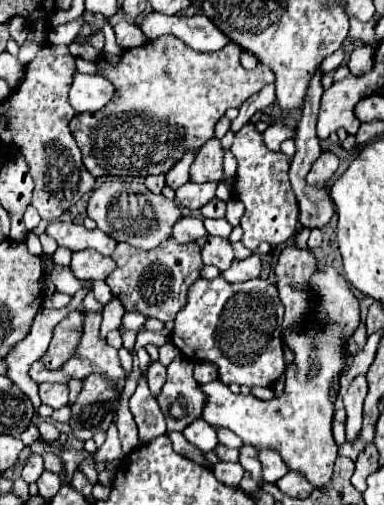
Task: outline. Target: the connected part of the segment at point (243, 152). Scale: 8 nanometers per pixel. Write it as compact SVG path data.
M245 124L235 134L231 152L239 162L233 194L245 204L245 214L241 218L243 246L255 252L261 242L269 242L271 246L283 244L297 230L297 200L287 176L291 160L283 152L267 150L261 134L255 130L253 124Z

